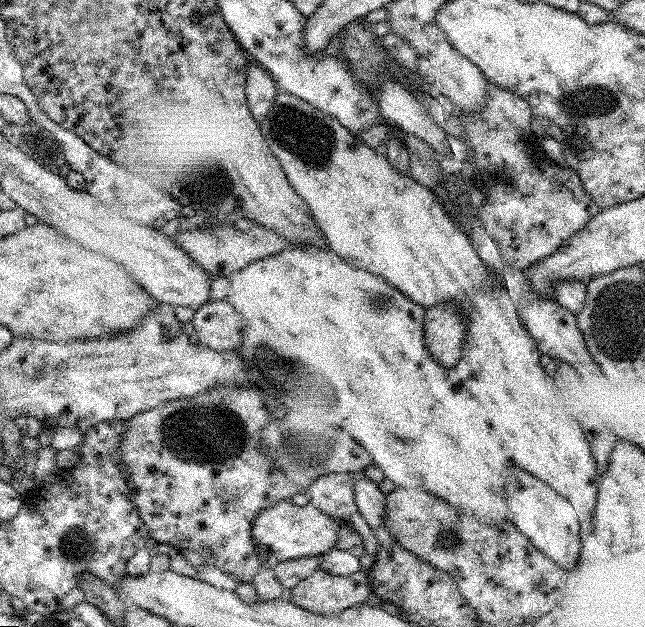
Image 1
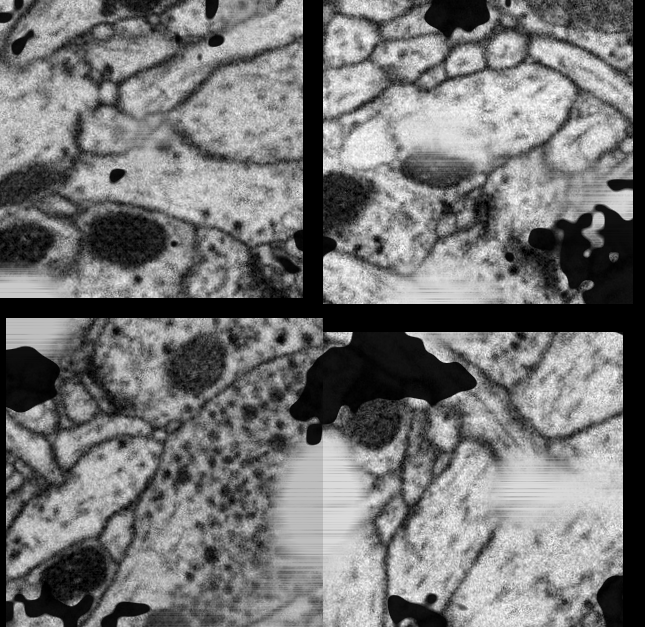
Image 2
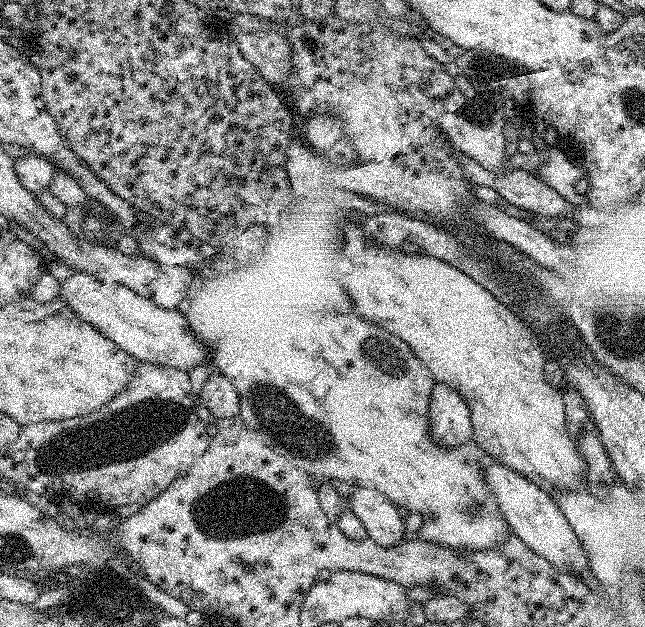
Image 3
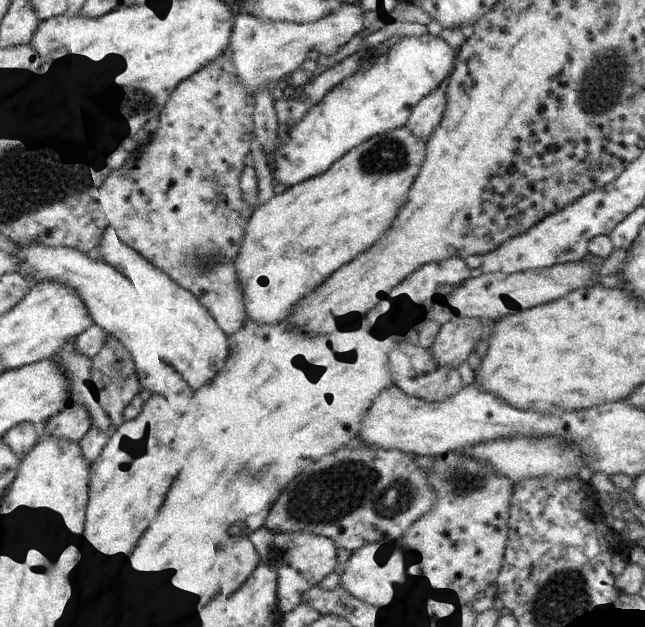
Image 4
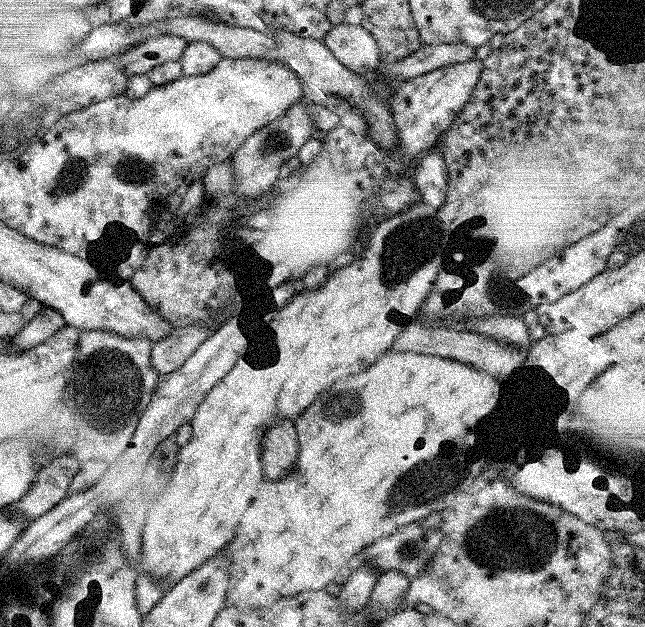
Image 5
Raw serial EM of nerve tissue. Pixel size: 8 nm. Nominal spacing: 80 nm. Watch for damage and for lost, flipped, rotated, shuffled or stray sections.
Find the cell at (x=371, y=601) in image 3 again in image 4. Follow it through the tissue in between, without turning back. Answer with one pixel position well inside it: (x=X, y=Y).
(x=380, y=573)

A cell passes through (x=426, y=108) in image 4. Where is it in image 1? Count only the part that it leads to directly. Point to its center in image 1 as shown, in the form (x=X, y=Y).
(x=260, y=90)

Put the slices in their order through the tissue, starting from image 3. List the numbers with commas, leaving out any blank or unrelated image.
3, 5, 1, 2, 4

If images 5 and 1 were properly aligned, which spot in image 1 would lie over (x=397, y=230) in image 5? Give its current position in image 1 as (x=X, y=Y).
(x=320, y=126)

